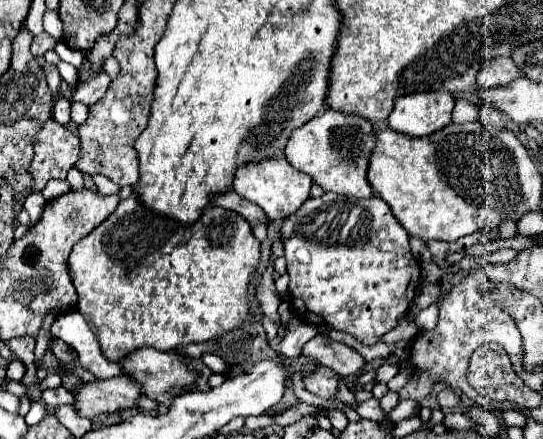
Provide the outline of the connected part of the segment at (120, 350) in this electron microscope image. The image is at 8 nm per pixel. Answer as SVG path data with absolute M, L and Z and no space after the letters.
M132 195L132 197L124 199L124 201L120 201L118 209L102 225L98 225L90 235L86 235L82 241L78 241L74 245L74 249L70 253L70 275L72 275L72 283L76 287L76 293L78 293L78 311L84 315L84 319L90 325L90 329L94 331L104 357L108 361L120 363L132 351L142 349L142 347L176 349L176 347L182 347L182 345L202 343L202 341L220 337L220 335L224 335L224 333L248 323L252 319L248 287L250 287L252 277L256 277L256 273L258 273L258 263L260 263L260 241L254 237L250 223L246 219L242 219L238 213L222 209L222 207L208 207L194 225L184 227L184 225L180 225L180 223L176 223L172 219L166 219L166 217L150 213L148 209L142 209L142 205L138 203L136 195Z

